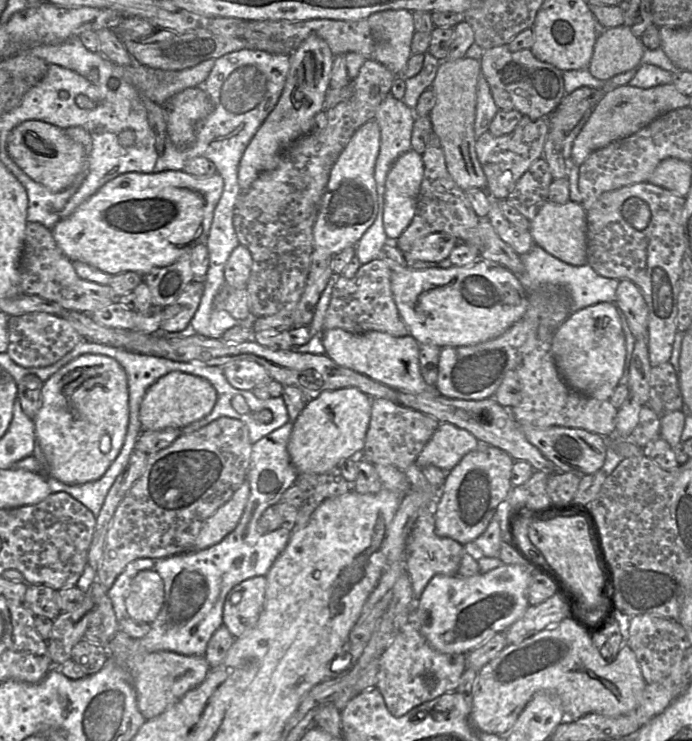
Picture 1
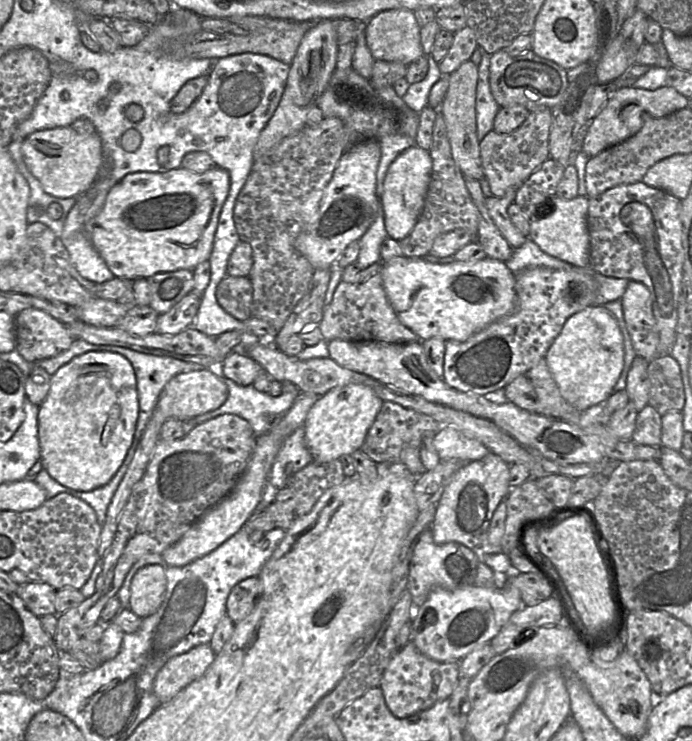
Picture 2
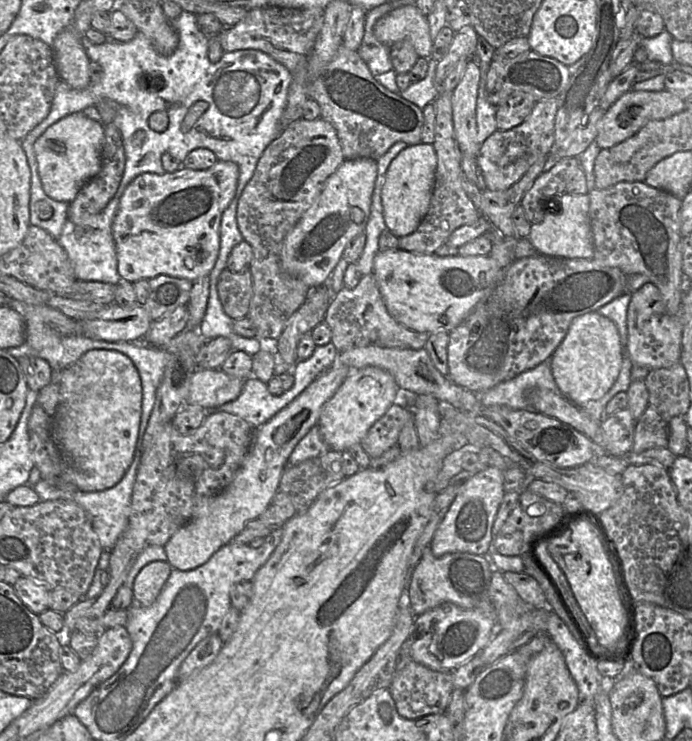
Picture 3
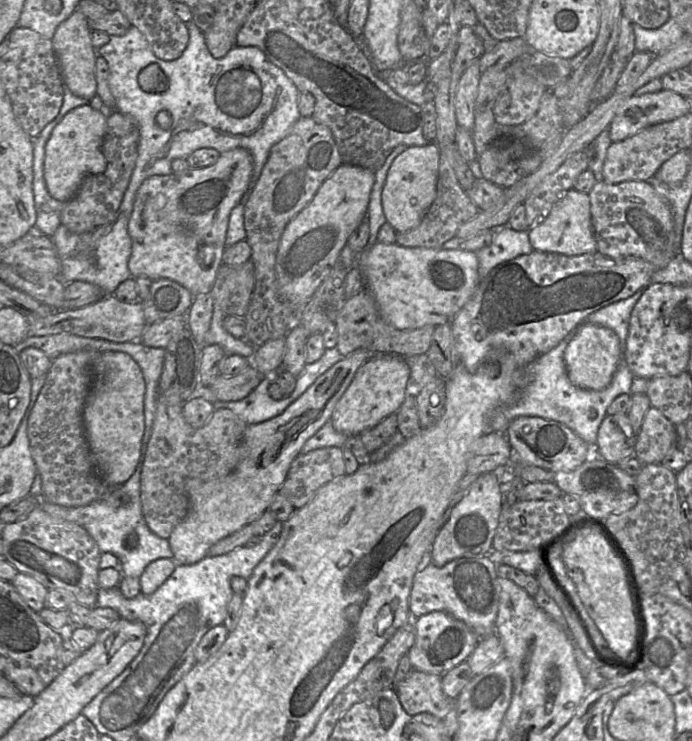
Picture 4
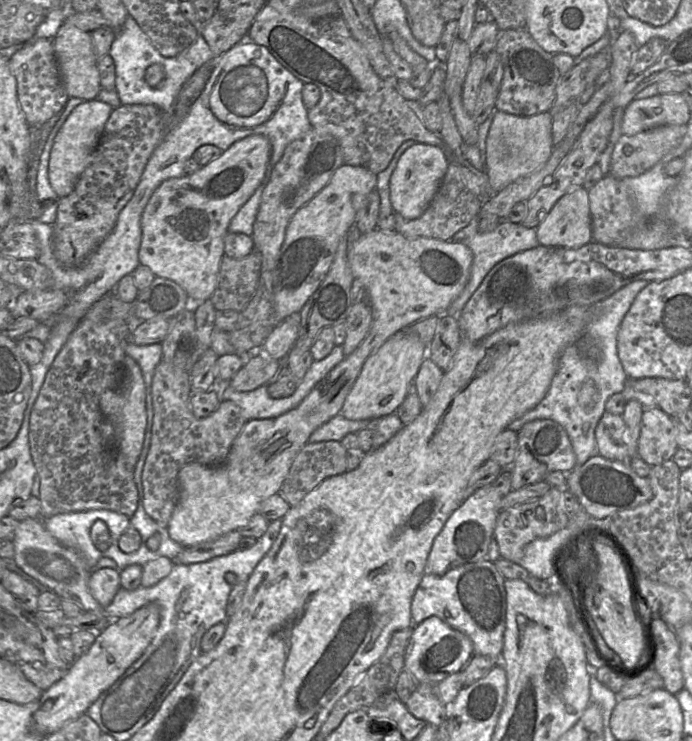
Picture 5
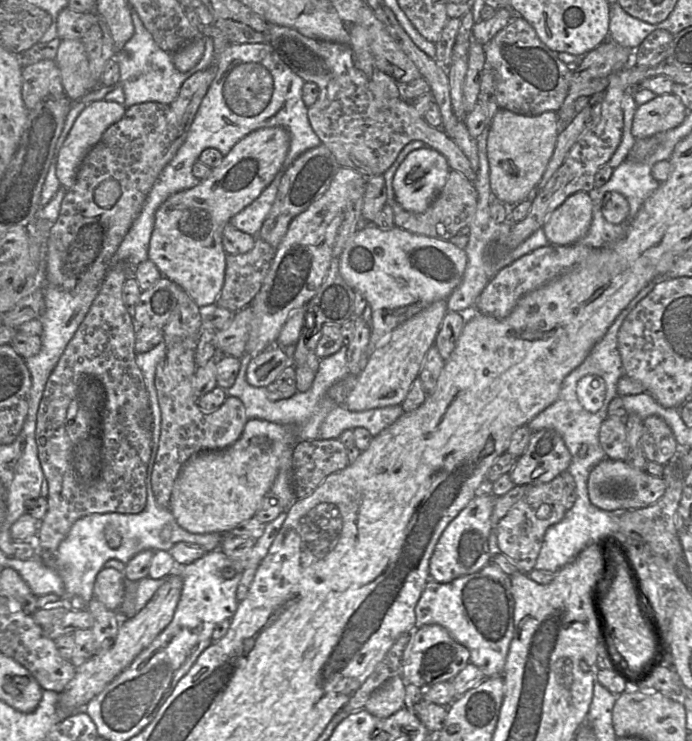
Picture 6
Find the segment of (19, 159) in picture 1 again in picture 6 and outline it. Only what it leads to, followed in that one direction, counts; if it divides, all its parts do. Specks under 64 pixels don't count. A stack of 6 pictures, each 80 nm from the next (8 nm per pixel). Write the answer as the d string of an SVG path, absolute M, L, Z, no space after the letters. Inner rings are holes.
M103 99L92 101L79 114L57 156L56 175L61 188L72 188L84 157L97 144L107 128L123 118L126 109L125 105Z

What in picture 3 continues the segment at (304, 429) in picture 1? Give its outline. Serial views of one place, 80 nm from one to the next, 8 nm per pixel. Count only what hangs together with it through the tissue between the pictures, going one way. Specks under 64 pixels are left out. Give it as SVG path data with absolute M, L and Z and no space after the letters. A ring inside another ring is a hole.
M375 366L354 369L321 410L317 426L323 440L339 452L361 443L373 424L401 397L402 390L388 371Z

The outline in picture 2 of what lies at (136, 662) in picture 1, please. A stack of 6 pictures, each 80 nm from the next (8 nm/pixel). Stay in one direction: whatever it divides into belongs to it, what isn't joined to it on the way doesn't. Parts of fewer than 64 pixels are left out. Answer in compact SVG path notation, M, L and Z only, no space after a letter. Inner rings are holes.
M207 643L169 659L157 673L153 684L153 691L160 704L169 702L186 686L201 677L215 657L210 643Z

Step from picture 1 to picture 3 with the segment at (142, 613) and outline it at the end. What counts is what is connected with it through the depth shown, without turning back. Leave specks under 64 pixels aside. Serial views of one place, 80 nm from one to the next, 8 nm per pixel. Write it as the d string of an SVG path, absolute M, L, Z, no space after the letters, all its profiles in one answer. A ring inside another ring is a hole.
M154 561L145 565L135 578L133 584L134 602L151 606L165 585L172 567L168 562Z

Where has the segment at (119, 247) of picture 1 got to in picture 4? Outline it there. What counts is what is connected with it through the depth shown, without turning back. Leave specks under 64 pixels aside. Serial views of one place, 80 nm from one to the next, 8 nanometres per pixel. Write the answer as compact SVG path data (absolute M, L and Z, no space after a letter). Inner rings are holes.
M235 148L223 153L214 165L188 169L181 174L154 175L145 179L136 192L128 222L128 233L132 241L128 260L131 277L170 279L187 288L193 296L210 293L227 248L225 240L230 213L241 202L244 194L249 193L252 173L251 154L244 148Z

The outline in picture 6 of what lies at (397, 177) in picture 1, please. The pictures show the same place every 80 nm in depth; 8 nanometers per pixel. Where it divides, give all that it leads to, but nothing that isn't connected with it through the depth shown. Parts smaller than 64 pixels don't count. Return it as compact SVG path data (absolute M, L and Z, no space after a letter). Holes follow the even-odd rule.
M427 146L410 152L400 164L393 178L397 202L407 211L425 212L447 182L450 166L437 150Z

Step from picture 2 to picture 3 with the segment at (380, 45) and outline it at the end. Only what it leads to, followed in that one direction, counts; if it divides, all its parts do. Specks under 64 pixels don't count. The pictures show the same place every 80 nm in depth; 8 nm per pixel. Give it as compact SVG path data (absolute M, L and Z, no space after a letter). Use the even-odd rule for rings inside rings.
M413 4L402 5L378 19L373 32L377 40L388 47L409 41L419 57L430 57L433 42L428 18Z

